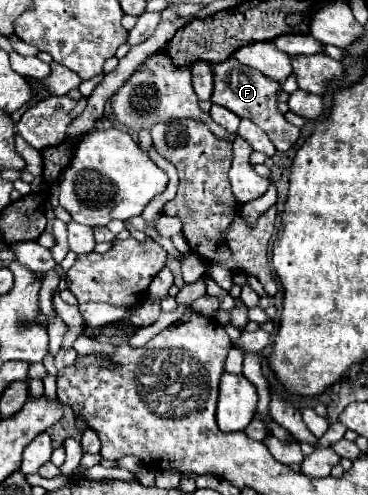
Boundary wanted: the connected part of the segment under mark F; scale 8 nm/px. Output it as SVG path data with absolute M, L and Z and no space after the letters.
M233 56L229 60L213 66L211 102L219 104L219 106L225 106L227 110L235 112L239 118L253 120L259 128L263 128L267 132L267 136L271 138L275 148L283 152L283 150L289 150L295 144L295 140L299 138L299 128L285 122L283 114L277 110L275 94L279 90L281 90L279 82L267 82L267 78L263 78L263 74L259 74L259 70L251 70L249 66L243 66Z

